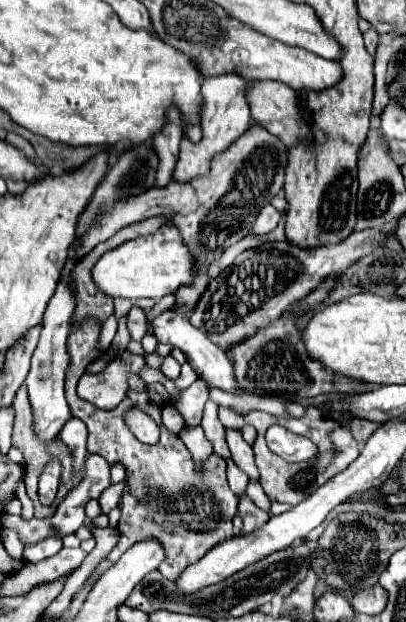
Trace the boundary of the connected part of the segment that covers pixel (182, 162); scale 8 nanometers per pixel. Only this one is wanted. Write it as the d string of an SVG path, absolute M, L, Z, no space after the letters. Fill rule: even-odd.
M214 75L206 77L202 83L202 105L200 105L200 127L202 127L202 139L198 143L192 143L188 137L182 137L180 141L180 155L172 173L172 181L186 183L200 175L210 173L212 159L228 149L246 129L250 123L250 109L248 101L244 99L244 87L246 79L238 75Z

